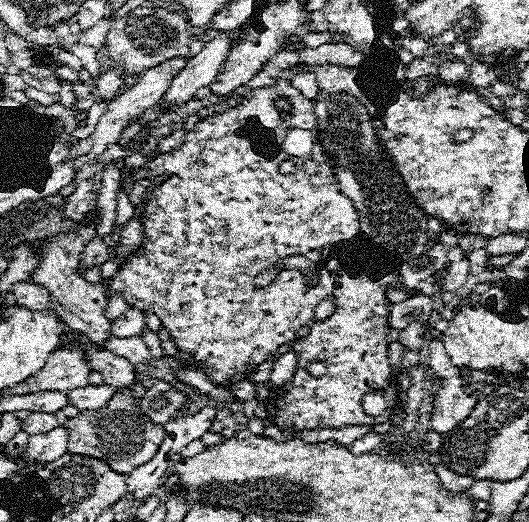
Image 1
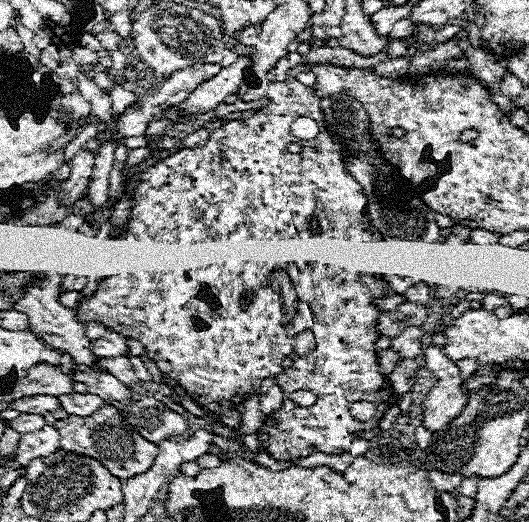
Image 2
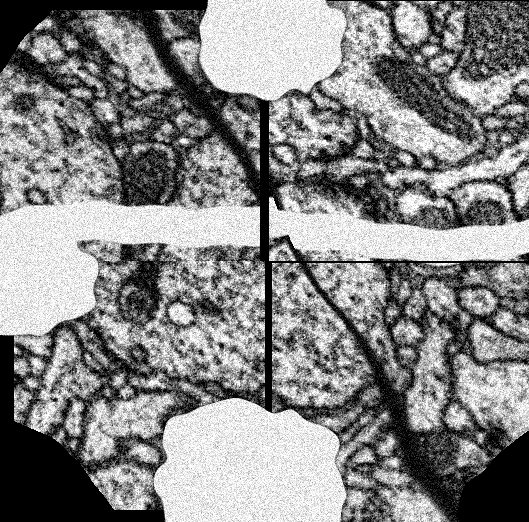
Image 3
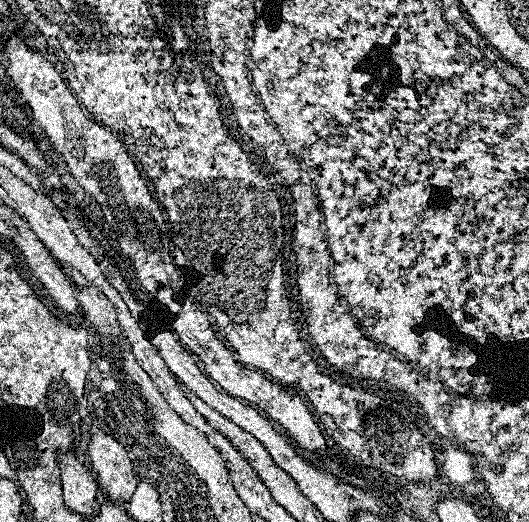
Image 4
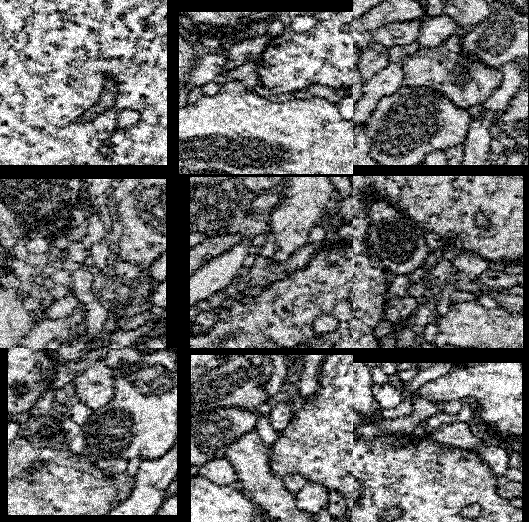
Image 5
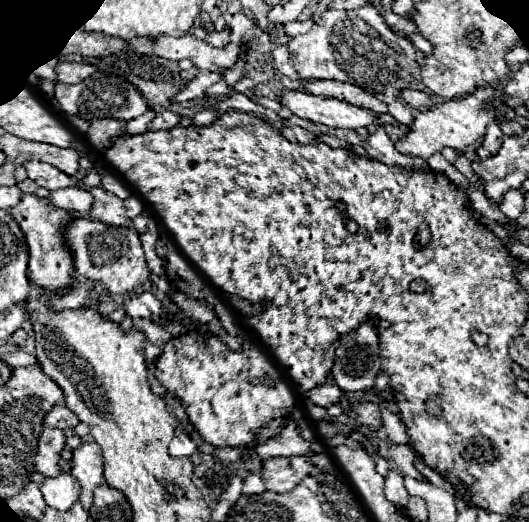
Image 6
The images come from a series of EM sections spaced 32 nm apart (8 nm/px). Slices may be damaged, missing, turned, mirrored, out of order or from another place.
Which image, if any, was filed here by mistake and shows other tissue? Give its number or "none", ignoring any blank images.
4

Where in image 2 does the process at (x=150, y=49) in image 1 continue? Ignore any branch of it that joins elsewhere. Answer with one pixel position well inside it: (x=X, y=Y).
(x=171, y=37)

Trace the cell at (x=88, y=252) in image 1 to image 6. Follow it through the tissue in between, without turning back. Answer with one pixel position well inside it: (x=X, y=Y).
(x=164, y=120)

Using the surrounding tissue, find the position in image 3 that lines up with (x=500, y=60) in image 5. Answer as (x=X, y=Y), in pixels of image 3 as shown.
(x=445, y=203)

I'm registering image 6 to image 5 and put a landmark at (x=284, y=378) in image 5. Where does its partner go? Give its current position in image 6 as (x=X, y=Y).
(x=188, y=101)

